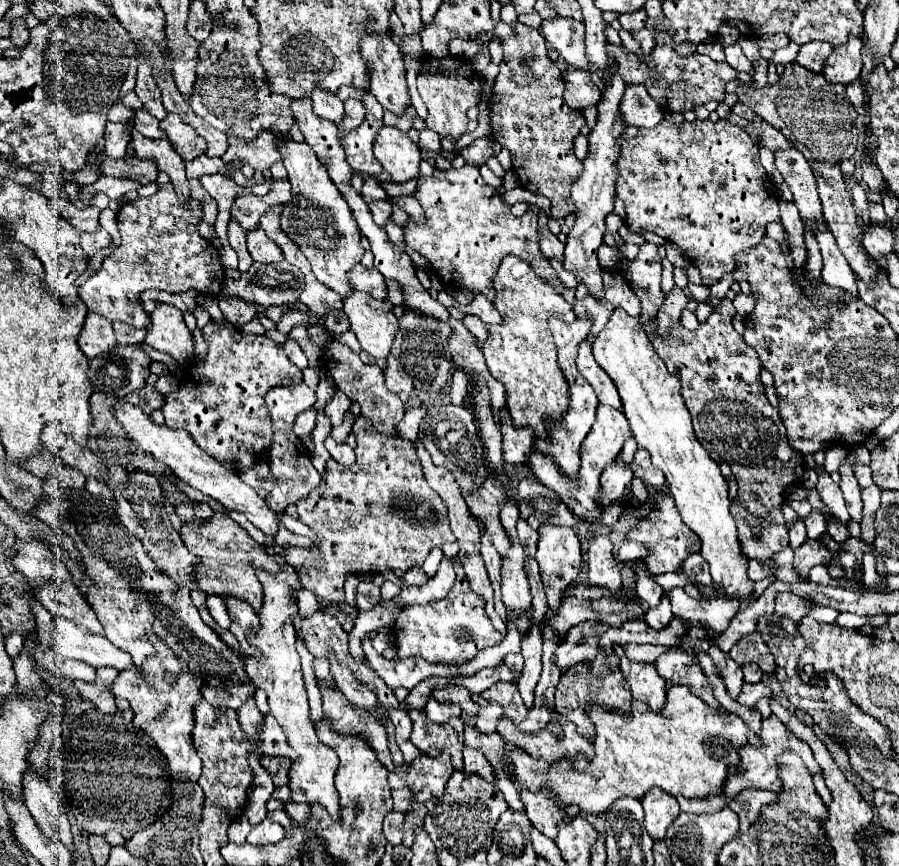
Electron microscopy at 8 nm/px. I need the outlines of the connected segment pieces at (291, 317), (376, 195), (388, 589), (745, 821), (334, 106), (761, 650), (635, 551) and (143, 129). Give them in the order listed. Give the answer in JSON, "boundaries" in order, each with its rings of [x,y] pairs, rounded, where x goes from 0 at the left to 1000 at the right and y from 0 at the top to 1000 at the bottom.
{"boundaries":[[[[319,360],[319,363],[310,370],[308,381],[310,381],[310,383],[315,383],[315,386],[319,386],[326,376],[330,376],[330,374],[341,374],[341,372],[353,374],[353,370],[350,370],[350,367],[341,367],[341,365],[339,365],[339,363],[335,363],[335,360]]],[[[414,204],[407,206],[403,215],[402,223],[408,236],[410,236],[413,231],[419,231],[424,227],[432,227],[423,211]]],[[[430,670],[430,672],[424,677],[424,697],[426,697],[426,695],[437,693],[437,691],[439,691],[444,684],[446,684],[446,679],[444,679],[439,672]]],[[[833,910],[833,912],[822,915],[822,917],[811,926],[811,933],[822,940],[824,961],[829,961],[829,958],[844,945],[846,933],[853,931],[853,928],[858,928],[858,926],[864,926],[864,917],[862,917],[862,915]]],[[[350,104],[348,111],[348,127],[350,132],[355,132],[357,136],[370,141],[373,145],[377,145],[377,141],[382,141],[382,118],[373,111],[373,109],[366,109],[366,106],[359,106],[359,104]]],[[[842,727],[824,734],[818,741],[818,746],[813,748],[811,758],[824,769],[838,764],[846,771],[846,776],[853,776],[853,778],[858,778],[862,774],[862,762],[858,760],[858,753],[853,751],[853,746],[849,741],[849,734]]],[[[695,626],[695,633],[689,635],[689,644],[695,649],[717,644],[717,642],[720,642],[720,630],[713,630],[709,626]]],[[[150,127],[150,148],[157,152],[161,159],[186,159],[177,145],[177,139],[170,136],[164,127]]]]}

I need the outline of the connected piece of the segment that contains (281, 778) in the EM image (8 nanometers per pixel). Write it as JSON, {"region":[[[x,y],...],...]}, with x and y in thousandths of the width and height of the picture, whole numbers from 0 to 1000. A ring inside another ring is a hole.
{"region":[[[293,873],[290,875],[290,882],[299,889],[304,905],[306,908],[315,908],[319,905],[319,885],[324,882],[321,875],[308,874],[308,873]]]}

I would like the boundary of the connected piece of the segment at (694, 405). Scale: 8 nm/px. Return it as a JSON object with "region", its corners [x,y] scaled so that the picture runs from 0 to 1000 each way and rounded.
{"region":[[[804,344],[786,372],[773,383],[760,381],[755,374],[742,390],[729,390],[726,372],[717,376],[717,383],[733,413],[737,413],[742,427],[758,439],[758,455],[771,483],[771,494],[778,510],[782,510],[784,520],[795,533],[809,533],[813,538],[822,561],[818,577],[835,596],[844,598],[844,619],[829,600],[820,600],[826,640],[831,640],[831,644],[851,647],[878,630],[875,610],[853,603],[853,594],[860,584],[869,584],[873,580],[873,570],[882,559],[893,557],[898,538],[893,524],[878,515],[871,485],[855,467],[851,448],[844,439],[844,411],[824,390],[824,386],[815,381],[815,365],[815,349]]]}

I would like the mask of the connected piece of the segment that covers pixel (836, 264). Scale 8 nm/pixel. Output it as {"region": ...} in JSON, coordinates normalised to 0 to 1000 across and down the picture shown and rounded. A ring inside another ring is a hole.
{"region":[[[913,259],[909,263],[907,275],[911,279],[911,286],[913,286],[913,293],[915,293],[915,305],[918,305],[915,307],[915,326],[920,330],[929,330],[929,333],[933,333],[942,339],[953,342],[953,319],[949,316],[947,307],[942,305],[935,289],[931,286],[929,275],[922,268],[920,259]]]}

